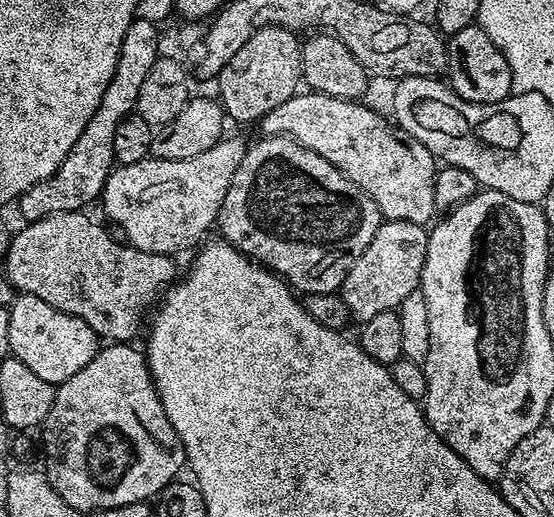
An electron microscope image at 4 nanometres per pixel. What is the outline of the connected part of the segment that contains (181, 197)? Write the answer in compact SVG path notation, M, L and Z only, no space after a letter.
M222 137L211 149L195 153L195 157L182 159L150 157L143 161L135 161L135 165L114 166L101 191L99 207L105 210L105 215L111 222L121 226L120 234L127 240L128 246L138 247L140 251L152 255L177 257L180 251L185 251L188 247L196 248L210 234L208 231L214 230L217 214L223 205L223 197L227 197L231 177L235 177L235 169L239 169L239 161L243 161L246 146L246 140Z

